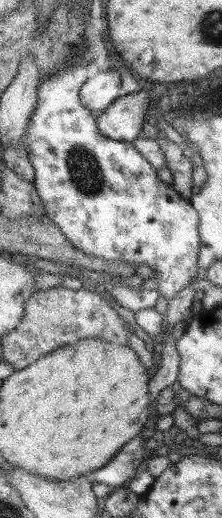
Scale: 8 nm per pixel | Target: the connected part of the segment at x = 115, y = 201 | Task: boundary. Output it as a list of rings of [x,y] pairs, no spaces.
[[[85,51],[84,55],[81,55],[78,59],[71,61],[64,69],[55,71],[55,74],[51,74],[49,78],[41,79],[37,88],[37,98],[35,110],[29,118],[28,126],[25,129],[23,137],[23,151],[27,151],[27,159],[34,170],[34,180],[32,185],[41,199],[42,206],[44,208],[45,218],[48,219],[54,227],[56,227],[69,242],[81,252],[88,254],[92,257],[104,258],[108,261],[123,261],[128,265],[138,266],[140,264],[146,264],[155,272],[155,280],[158,284],[157,292],[165,299],[169,300],[175,292],[190,286],[191,280],[195,277],[198,270],[196,266],[197,251],[199,248],[198,229],[197,224],[199,218],[195,209],[190,205],[187,199],[182,199],[170,183],[163,182],[157,175],[156,169],[151,167],[146,160],[135,150],[131,143],[113,141],[103,133],[99,132],[99,129],[95,127],[96,112],[91,110],[85,110],[79,102],[79,89],[85,83],[85,80],[91,76],[95,70],[95,65],[92,63],[91,53]]]

